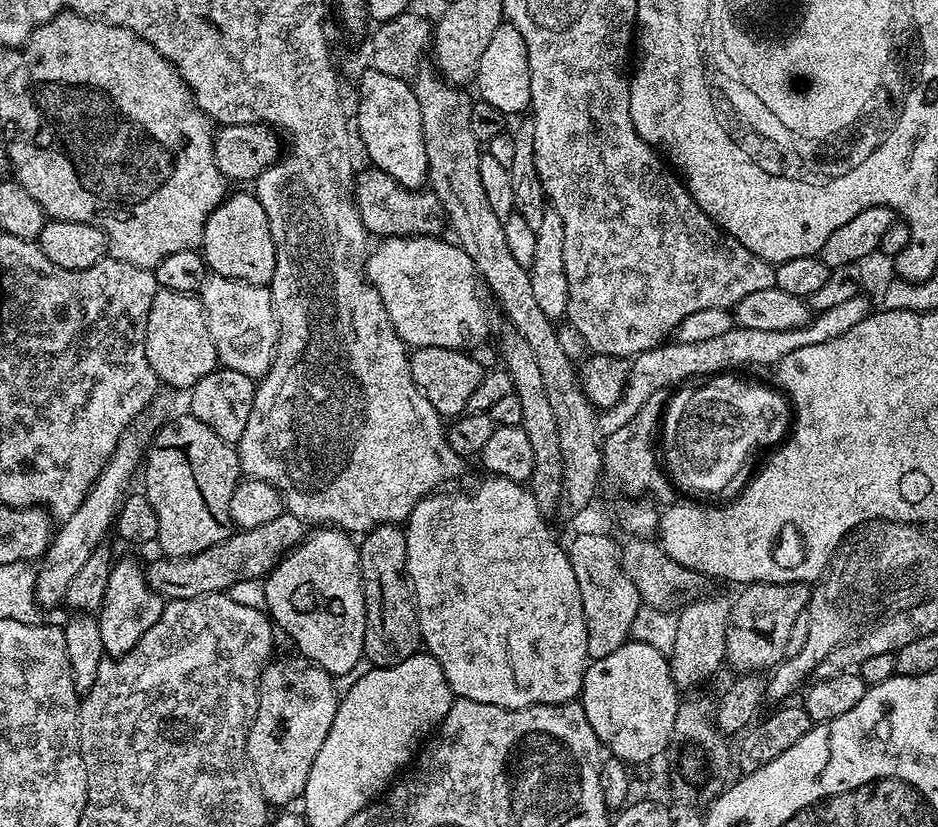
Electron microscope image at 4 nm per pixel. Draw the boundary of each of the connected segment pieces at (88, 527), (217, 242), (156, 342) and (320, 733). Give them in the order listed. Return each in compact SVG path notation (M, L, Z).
M163 398L148 403L124 432L110 462L94 482L92 489L88 491L82 506L78 506L78 510L74 510L74 514L70 514L70 518L55 529L52 545L44 553L36 569L36 603L41 609L46 610L54 607L55 604L58 606L64 604L64 595L70 582L74 582L74 574L82 570L82 565L85 564L86 558L90 558L92 551L105 543L104 535L113 529L120 504L129 491L128 479L135 472L137 475L138 467L145 459L146 449L169 416L168 404Z
M251 191L229 195L210 214L204 227L202 255L205 264L217 276L241 280L247 284L271 285L276 265L276 247L270 234L270 222L262 202Z
M160 288L154 302L150 302L150 314L146 322L146 358L161 385L191 390L206 374L217 366L214 338L206 326L206 314L199 295L190 292L172 292Z
M276 658L264 667L258 681L258 703L248 726L248 763L252 765L265 800L272 806L288 806L291 800L299 801L303 797L306 778L310 778L310 766L314 766L314 757L322 742L326 742L326 734L330 734L330 722L334 722L338 703L338 695L332 685L333 676L303 658L295 659Z

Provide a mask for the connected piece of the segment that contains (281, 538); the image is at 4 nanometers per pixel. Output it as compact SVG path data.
M285 511L274 522L262 526L233 531L227 540L210 550L202 550L187 558L159 558L147 565L148 584L165 601L198 598L215 592L227 593L228 588L244 579L263 581L276 563L288 555L301 540L305 539L305 521Z

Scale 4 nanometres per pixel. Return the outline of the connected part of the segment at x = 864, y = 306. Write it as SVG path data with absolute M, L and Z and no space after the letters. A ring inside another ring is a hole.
M861 294L840 303L839 306L832 307L830 310L817 312L811 317L809 323L794 330L746 330L745 328L734 326L730 330L726 330L726 334L718 334L718 338L709 338L706 342L682 342L681 340L676 340L675 342L660 344L657 348L651 348L648 352L641 352L639 356L631 361L628 384L624 387L622 398L614 406L605 408L599 413L599 431L607 434L614 430L619 430L621 426L626 426L626 422L630 422L630 418L634 418L634 414L638 414L638 410L642 410L642 406L646 406L646 398L650 398L650 394L664 392L672 387L672 389L675 389L677 386L690 381L688 379L691 376L711 378L717 374L728 374L733 370L738 370L734 368L744 368L747 364L775 366L779 364L782 358L786 358L786 354L794 354L794 350L802 350L802 346L814 346L818 342L830 342L830 338L838 338L838 334L846 334L846 330L851 330L853 326L858 326L858 322L862 322L870 314L866 296Z

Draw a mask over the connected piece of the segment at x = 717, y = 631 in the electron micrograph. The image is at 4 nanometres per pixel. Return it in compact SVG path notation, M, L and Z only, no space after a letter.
M705 594L699 600L679 609L676 621L678 630L674 637L674 650L668 657L670 674L677 689L692 690L695 684L704 684L726 660L726 626L730 618L732 600L724 596Z

